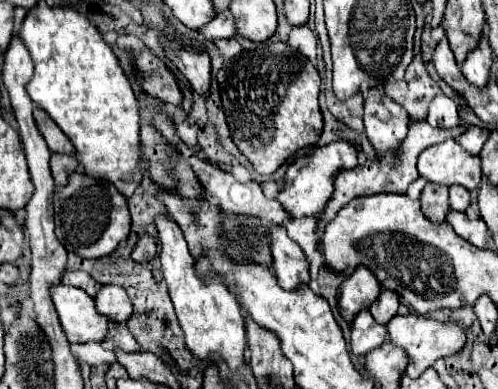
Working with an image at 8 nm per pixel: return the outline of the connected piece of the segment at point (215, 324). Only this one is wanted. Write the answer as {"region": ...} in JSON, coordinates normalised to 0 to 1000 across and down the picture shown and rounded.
{"region":[[[317,553],[313,558],[317,599],[321,599],[321,666],[325,666],[325,702],[337,728],[337,753],[349,779],[357,830],[373,866],[373,892],[394,923],[418,923],[426,913],[438,913],[450,923],[462,954],[478,954],[494,938],[494,835],[490,835],[490,805],[478,784],[474,763],[450,738],[442,717],[422,707],[414,722],[402,717],[390,697],[390,666],[378,645],[378,630],[369,620],[369,604],[361,584],[337,558]]]}

